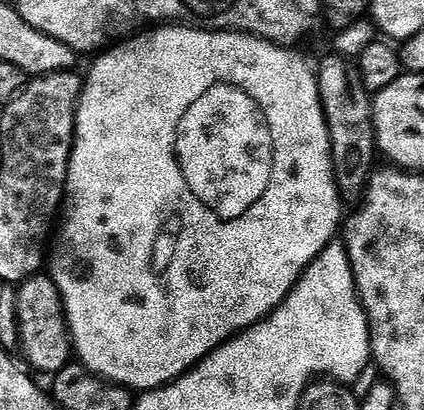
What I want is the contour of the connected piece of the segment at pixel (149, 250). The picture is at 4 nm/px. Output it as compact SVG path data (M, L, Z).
M158 25L158 26L155 26L155 27L154 27L154 28L153 28L153 29L150 29L150 30L147 30L147 31L150 31L150 32L148 32L148 33L147 33L147 35L141 35L141 34L142 34L142 33L138 33L138 34L135 34L135 35L134 35L134 36L133 36L133 37L131 37L131 38L129 38L129 39L127 39L127 40L125 40L125 41L122 41L122 42L119 42L119 43L118 43L118 44L117 44L117 45L114 45L114 46L111 46L111 47L110 47L110 48L109 48L109 49L106 49L106 50L103 50L103 51L102 51L102 52L101 52L101 54L99 54L99 55L98 55L98 56L97 56L97 58L95 58L95 59L98 59L98 58L99 58L99 59L98 59L98 60L96 60L96 61L95 61L95 63L94 63L94 69L93 69L93 70L92 70L92 71L91 71L91 73L90 73L90 79L89 79L89 75L88 75L88 78L87 78L87 79L86 79L86 80L85 80L85 83L84 83L84 90L83 90L83 92L82 92L82 102L81 102L81 103L80 103L80 104L79 104L79 109L78 109L78 134L77 134L77 136L76 136L76 138L75 138L75 141L74 141L74 158L73 158L73 160L72 160L72 178L71 178L71 179L70 179L70 180L69 180L69 183L68 183L68 191L69 191L69 194L70 194L70 195L71 195L71 196L72 196L72 199L73 199L73 195L74 195L74 212L72 212L72 213L71 213L71 215L70 215L70 216L68 216L68 217L67 217L67 219L66 219L66 224L64 224L64 223L65 223L65 219L64 219L64 222L63 222L63 223L62 223L62 224L61 224L61 227L60 227L60 235L61 235L61 231L62 231L62 244L60 244L60 245L59 245L59 247L58 247L58 260L56 260L56 261L55 261L55 263L54 263L54 260L53 260L53 262L51 262L51 263L50 263L50 264L49 264L49 267L48 267L48 271L49 271L49 274L50 274L50 275L51 275L51 276L52 276L52 278L53 278L53 280L54 280L54 284L56 284L56 286L58 286L58 291L59 291L59 292L61 292L61 294L62 294L62 302L63 302L63 306L64 306L64 310L65 310L65 313L66 313L66 319L67 319L67 322L68 322L68 330L69 330L69 333L70 333L70 338L71 338L71 340L72 340L72 347L73 347L73 350L74 350L74 351L75 351L75 352L76 352L76 355L77 355L77 358L78 358L78 355L79 355L79 357L80 357L80 358L82 358L82 360L80 360L80 363L81 363L81 366L82 366L82 367L83 367L83 368L85 368L85 370L87 370L87 371L89 371L89 372L91 372L91 373L93 373L93 374L95 374L95 375L100 375L100 376L102 376L102 378L103 378L103 379L105 379L105 380L107 380L107 381L109 381L109 382L112 382L112 383L119 383L119 385L120 385L120 386L121 386L121 387L129 387L129 388L130 388L130 390L131 390L131 391L133 391L133 392L135 392L135 393L149 393L149 392L152 392L152 391L156 391L156 390L159 390L159 389L161 389L161 388L163 388L163 387L165 387L165 386L167 386L167 385L169 385L169 384L171 384L171 383L173 383L173 382L175 382L175 381L177 381L177 380L179 380L179 379L181 379L181 378L182 378L182 377L183 377L183 376L184 376L184 375L186 375L186 373L187 373L187 372L189 372L189 371L193 371L193 370L194 370L194 368L195 368L195 367L197 367L197 366L198 366L198 364L199 364L199 363L201 363L201 362L202 362L202 360L203 360L203 359L206 359L206 358L208 358L208 357L209 357L209 355L211 355L211 353L212 353L212 352L213 352L213 351L215 351L215 350L217 350L217 348L218 348L218 347L221 347L221 346L222 346L222 344L223 344L223 343L228 343L228 342L230 342L230 340L231 340L231 339L233 339L233 338L235 338L235 337L237 337L237 336L239 336L239 335L241 335L241 334L242 334L242 332L243 332L243 331L249 331L249 330L250 330L250 328L252 328L252 327L256 327L256 326L258 326L258 324L259 324L259 323L261 323L261 322L262 322L262 320L263 320L263 319L268 319L268 318L270 318L270 316L271 316L271 315L273 315L273 314L274 314L274 312L275 312L275 311L277 311L277 310L278 310L278 309L279 309L279 308L280 308L280 307L281 307L281 306L282 306L282 304L283 304L283 303L285 303L285 302L286 302L286 300L287 300L287 299L289 299L289 297L290 297L290 292L291 292L291 291L293 291L293 290L294 290L294 288L295 288L295 287L297 287L297 286L298 286L298 280L299 280L299 279L301 279L301 278L302 278L302 276L303 276L303 275L305 275L305 273L306 273L306 270L307 270L307 268L308 268L308 267L309 267L309 266L310 266L310 264L311 264L311 263L313 263L313 262L314 262L314 260L315 260L315 259L317 259L317 258L318 258L318 256L319 256L319 255L321 255L321 254L322 254L322 252L323 252L323 251L325 251L325 250L326 250L326 248L327 248L327 247L329 247L329 246L331 246L331 244L333 244L333 243L334 243L334 242L335 242L335 239L334 239L334 234L336 234L336 233L337 233L337 231L338 231L338 226L340 226L340 227L339 227L339 231L340 231L340 228L341 228L341 227L342 227L342 226L343 226L343 223L342 223L342 202L344 202L344 196L343 196L343 194L342 194L342 192L341 192L341 190L340 190L340 188L339 188L339 186L338 186L338 180L337 180L337 178L336 178L336 164L335 164L335 162L334 162L334 143L333 143L333 142L332 142L332 141L331 141L331 140L330 140L330 124L329 124L329 123L328 123L328 122L327 122L327 120L326 120L326 110L325 110L325 108L323 108L323 107L322 107L322 95L321 95L321 94L320 94L320 92L318 92L318 76L317 76L317 74L316 74L316 71L315 71L315 68L314 68L314 67L313 67L313 66L312 66L312 67L311 67L311 68L310 68L310 67L309 67L309 65L308 65L308 64L306 64L306 59L305 59L305 57L304 57L304 56L302 56L302 55L297 55L297 53L296 53L296 52L297 52L297 50L294 50L294 49L291 49L291 48L289 48L289 47L283 47L283 46L281 46L281 45L279 45L279 44L277 44L277 43L270 43L270 42L269 42L269 41L268 41L268 40L266 40L266 39L262 39L262 38L260 38L260 37L259 37L259 35L245 35L245 34L244 34L244 33L243 33L243 31L212 31L212 30L209 30L209 29L195 29L195 28L194 28L194 27L193 27L193 26L190 26L190 25Z

